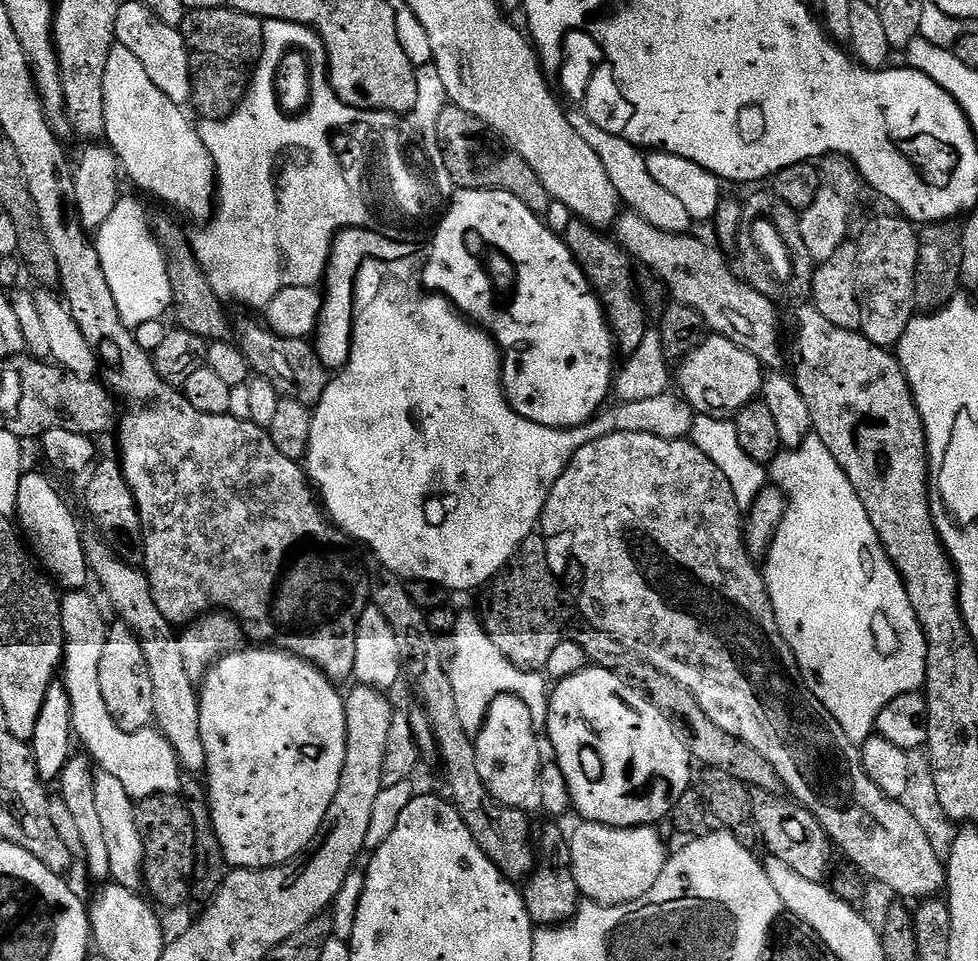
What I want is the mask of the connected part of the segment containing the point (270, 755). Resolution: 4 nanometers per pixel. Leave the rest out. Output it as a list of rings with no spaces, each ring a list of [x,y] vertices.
[[[256,646],[253,652],[237,650],[220,657],[208,670],[199,689],[200,698],[200,733],[202,746],[206,746],[206,791],[208,808],[212,811],[212,828],[216,832],[218,842],[222,846],[224,856],[232,868],[273,868],[294,859],[311,844],[318,834],[322,822],[326,818],[326,810],[330,810],[330,802],[334,802],[334,794],[338,794],[340,775],[346,762],[346,710],[345,697],[335,683],[324,677],[309,660],[292,656],[289,652],[273,650],[268,646]]]

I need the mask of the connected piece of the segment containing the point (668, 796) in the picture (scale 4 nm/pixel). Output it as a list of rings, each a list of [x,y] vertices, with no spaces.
[[[589,666],[583,668],[578,674],[559,681],[551,689],[546,719],[548,719],[548,740],[552,743],[553,750],[556,751],[555,763],[559,764],[562,774],[566,774],[566,786],[570,786],[572,806],[577,813],[580,811],[579,819],[581,821],[593,820],[595,824],[605,824],[611,828],[655,826],[660,819],[671,813],[674,802],[678,802],[678,798],[682,798],[682,794],[686,794],[686,790],[693,787],[694,772],[692,776],[692,768],[694,769],[694,761],[688,748],[684,745],[683,738],[676,733],[671,722],[648,701],[644,693],[627,684],[622,678],[618,678],[610,670]]]

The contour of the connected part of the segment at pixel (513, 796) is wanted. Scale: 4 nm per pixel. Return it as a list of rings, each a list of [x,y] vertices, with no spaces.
[[[500,697],[490,700],[482,730],[475,737],[475,766],[483,785],[497,804],[508,807],[525,807],[531,797],[535,797],[540,777],[542,759],[540,744],[536,734],[535,713],[528,710],[519,699]]]

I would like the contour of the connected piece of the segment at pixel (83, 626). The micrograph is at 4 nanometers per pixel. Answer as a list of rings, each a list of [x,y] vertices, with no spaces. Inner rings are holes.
[[[72,590],[60,601],[64,631],[62,683],[70,698],[75,739],[84,743],[83,751],[95,761],[99,771],[122,782],[123,789],[133,801],[179,793],[182,788],[182,769],[167,738],[152,726],[140,732],[122,730],[118,722],[110,718],[110,710],[106,710],[102,686],[98,686],[98,662],[102,662],[102,646],[106,646],[109,625],[104,624],[104,616],[95,598],[88,594],[84,590]]]

